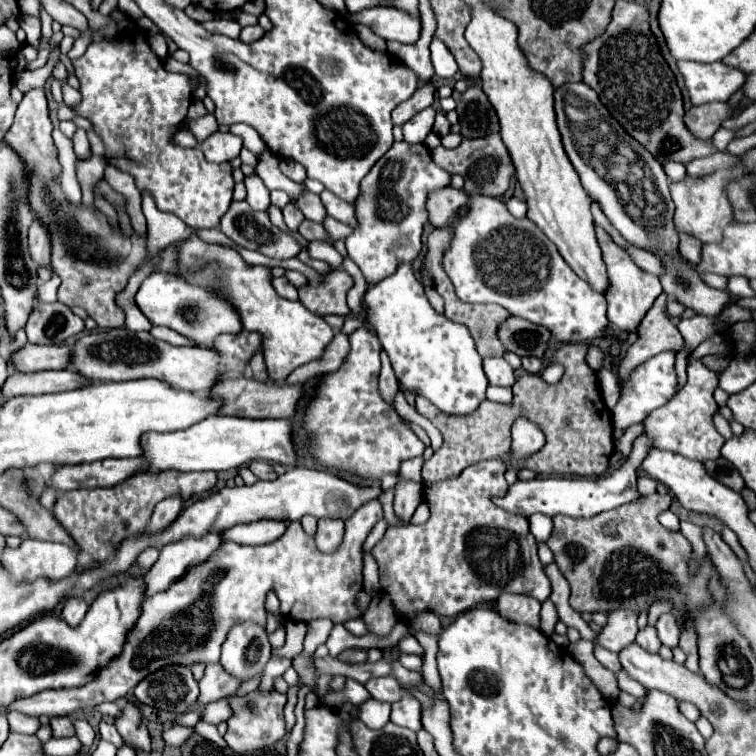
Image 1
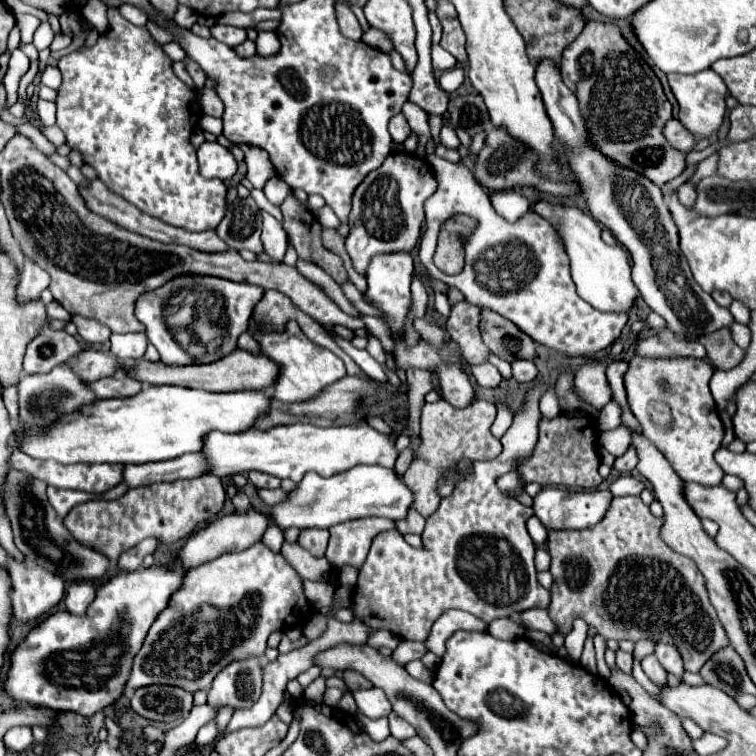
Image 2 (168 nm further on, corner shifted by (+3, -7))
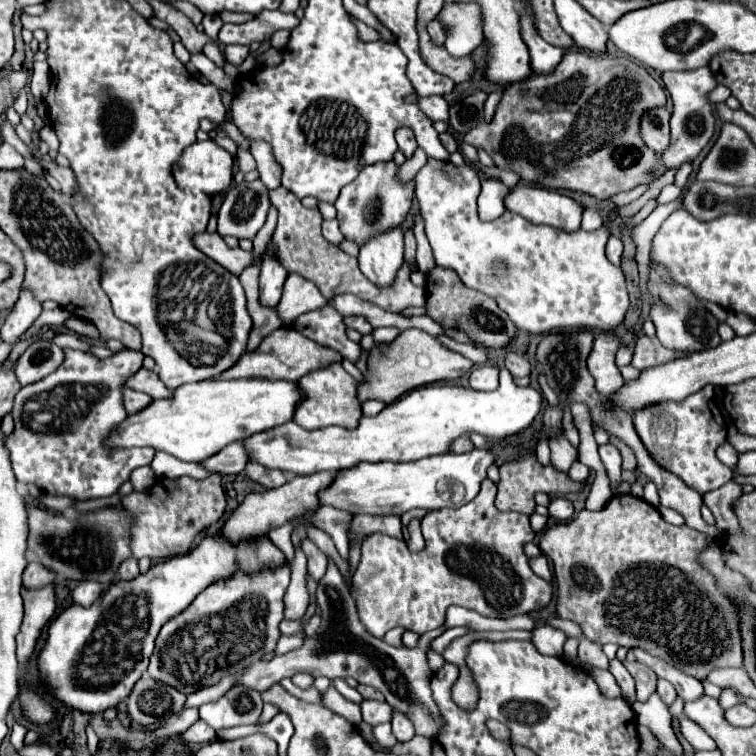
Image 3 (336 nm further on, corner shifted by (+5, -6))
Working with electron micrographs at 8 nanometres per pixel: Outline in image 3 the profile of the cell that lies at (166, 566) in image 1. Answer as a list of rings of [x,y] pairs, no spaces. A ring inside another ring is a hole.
[[[318,472],[318,474],[310,474],[310,476],[296,476],[280,488],[248,494],[244,498],[244,502],[224,522],[224,526],[220,528],[218,534],[226,542],[242,542],[242,540],[266,536],[266,532],[270,532],[272,528],[278,528],[278,526],[286,524],[288,520],[294,520],[296,516],[304,516],[304,512],[310,508],[318,508],[316,494],[318,494],[318,490],[326,488],[326,484],[330,484],[334,480],[334,474],[336,472]]]

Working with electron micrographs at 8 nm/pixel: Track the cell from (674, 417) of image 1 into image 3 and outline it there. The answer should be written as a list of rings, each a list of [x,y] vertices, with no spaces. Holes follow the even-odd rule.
[[[702,388],[702,392],[696,392],[694,396],[688,396],[684,402],[666,402],[666,404],[658,404],[654,408],[642,408],[642,412],[634,412],[634,426],[638,436],[642,438],[642,442],[646,444],[650,456],[666,470],[674,472],[676,476],[680,476],[690,488],[694,488],[700,494],[706,494],[710,490],[716,490],[720,486],[724,486],[726,482],[732,480],[734,472],[724,466],[718,458],[716,458],[716,448],[726,440],[726,424],[724,418],[714,402],[714,388]],[[654,412],[668,412],[676,418],[676,434],[674,440],[668,448],[662,448],[650,428],[650,418]],[[704,424],[706,424],[706,440],[702,438],[704,434]]]

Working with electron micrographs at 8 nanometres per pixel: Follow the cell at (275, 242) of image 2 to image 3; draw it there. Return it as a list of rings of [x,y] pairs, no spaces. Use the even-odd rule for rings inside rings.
[[[270,248],[262,258],[262,272],[260,272],[260,294],[262,294],[260,300],[264,306],[276,306],[280,302],[286,274],[288,274],[286,268],[282,268],[280,260]]]

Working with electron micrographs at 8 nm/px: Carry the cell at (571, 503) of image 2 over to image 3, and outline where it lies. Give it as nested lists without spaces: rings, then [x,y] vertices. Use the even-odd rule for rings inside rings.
[[[552,498],[548,504],[548,514],[558,522],[566,522],[574,516],[574,506],[568,498]]]

